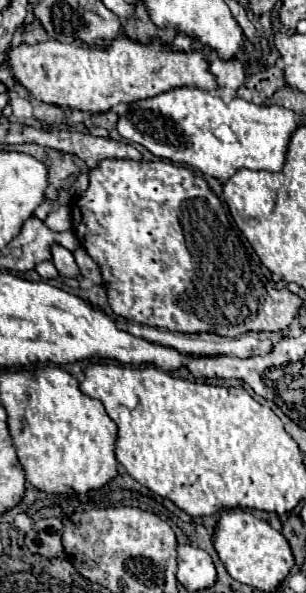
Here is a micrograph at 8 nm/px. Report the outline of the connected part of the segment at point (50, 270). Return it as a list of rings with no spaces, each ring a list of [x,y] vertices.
[[[51,261],[39,263],[39,265],[35,267],[35,271],[37,271],[43,279],[55,279],[55,277],[59,277],[59,273],[57,273],[57,269],[55,269],[55,265],[53,265]]]

